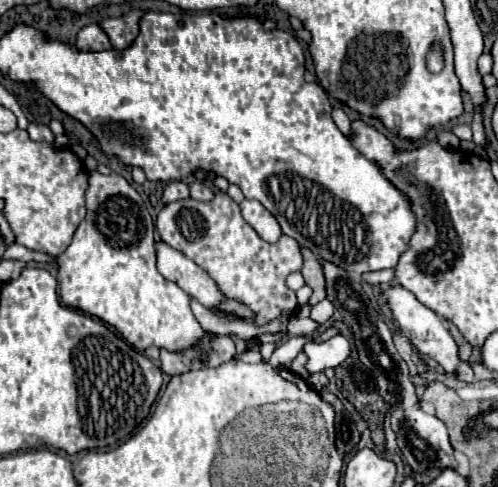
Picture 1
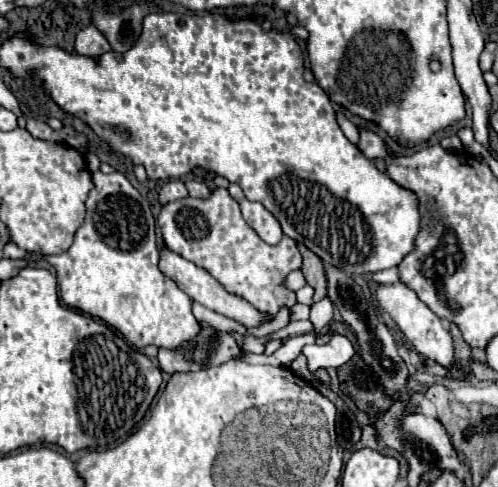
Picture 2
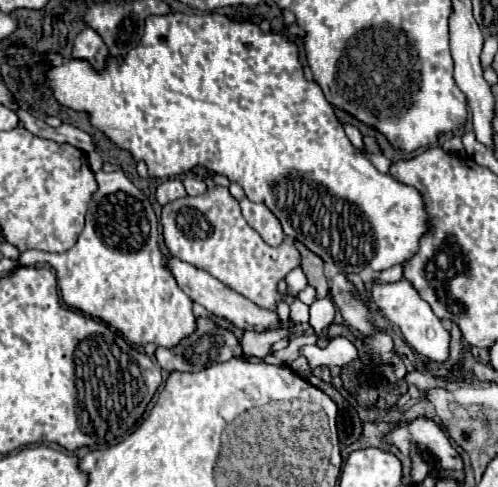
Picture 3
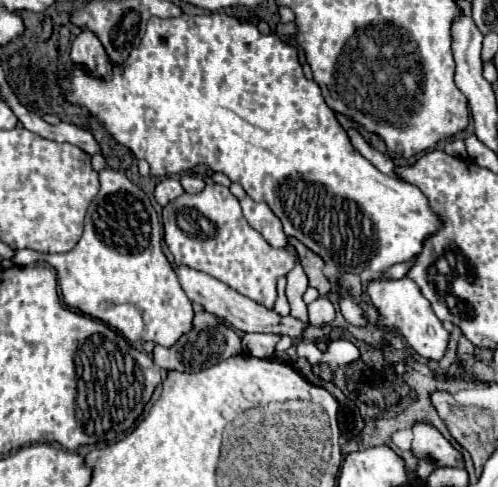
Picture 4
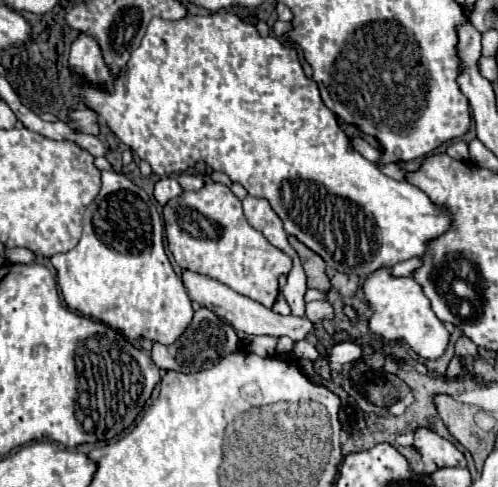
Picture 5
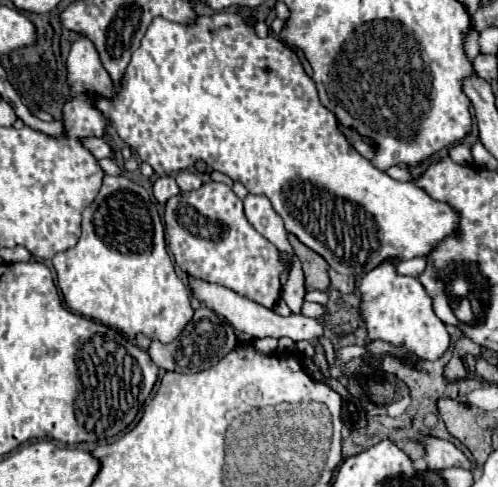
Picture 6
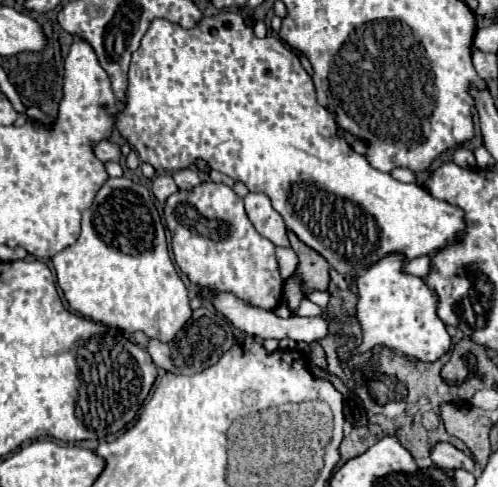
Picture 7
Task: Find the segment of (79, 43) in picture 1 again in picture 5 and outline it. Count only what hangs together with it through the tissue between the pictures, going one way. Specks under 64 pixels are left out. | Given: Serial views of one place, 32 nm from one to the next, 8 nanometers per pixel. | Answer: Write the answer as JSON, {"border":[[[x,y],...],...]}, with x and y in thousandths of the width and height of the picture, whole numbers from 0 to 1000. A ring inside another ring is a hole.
{"border":[[[161,70],[145,86],[141,103],[141,144],[181,168],[213,172],[225,168],[225,148],[209,127],[197,86],[181,70]]]}

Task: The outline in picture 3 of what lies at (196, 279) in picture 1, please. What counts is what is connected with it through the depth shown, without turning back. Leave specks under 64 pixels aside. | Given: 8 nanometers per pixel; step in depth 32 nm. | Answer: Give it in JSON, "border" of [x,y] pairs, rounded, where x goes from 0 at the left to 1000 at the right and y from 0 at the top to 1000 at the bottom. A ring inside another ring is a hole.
{"border":[[[333,526],[333,554],[353,571],[353,579],[357,579],[357,587],[390,616],[390,620],[398,620],[398,624],[406,624],[414,637],[422,637],[422,641],[430,641],[430,645],[438,645],[438,649],[450,649],[450,653],[458,653],[474,674],[482,674],[482,678],[514,678],[514,682],[522,682],[522,678],[530,678],[530,674],[558,674],[558,649],[550,645],[550,641],[530,641],[526,632],[514,632],[514,624],[506,624],[502,616],[494,616],[490,608],[482,608],[482,604],[474,604],[474,600],[466,600],[462,591],[454,591],[450,583],[442,583],[434,571],[426,571],[418,559],[410,559],[410,554],[402,554],[402,550],[394,550],[394,546],[386,546],[386,542],[378,542],[378,538],[369,538],[369,534],[361,534],[361,530],[353,530],[353,526]]]}

